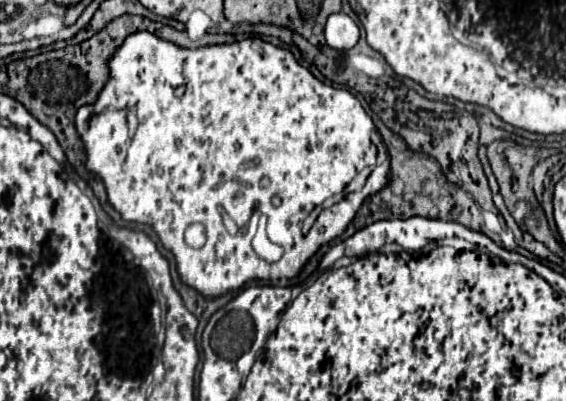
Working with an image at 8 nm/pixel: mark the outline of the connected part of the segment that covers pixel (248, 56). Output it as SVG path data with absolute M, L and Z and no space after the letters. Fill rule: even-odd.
M143 31L143 33L133 33L131 37L127 37L127 41L115 51L115 57L111 59L109 67L111 67L111 79L105 85L103 93L99 95L99 101L95 105L85 105L77 113L77 129L79 129L79 135L83 137L83 143L85 143L85 149L87 149L87 169L103 179L103 183L107 187L109 203L121 213L121 217L125 221L145 223L145 225L151 225L157 231L161 243L175 255L177 271L179 271L183 283L195 287L205 297L219 297L227 291L239 289L243 283L247 283L251 279L291 279L291 277L295 277L301 271L301 267L309 261L309 257L323 243L329 243L331 239L335 239L337 235L341 235L345 231L345 227L349 225L349 221L357 213L363 199L369 197L371 193L377 193L387 183L389 155L387 155L387 149L383 145L381 135L377 133L371 117L361 107L359 99L353 97L345 89L335 89L331 85L321 83L305 67L301 67L289 51L279 49L271 43L265 43L261 39L245 39L245 41L237 41L237 43L229 43L229 45L183 49L183 47L177 47L169 41L163 41L163 39ZM131 105L135 109L135 123L137 123L135 129L131 127ZM365 167L371 167L373 171L369 173L369 177L367 177L367 181L365 181L365 185L359 193L345 195L333 207L329 207L325 211L321 209L321 213L315 217L315 221L309 227L303 227L303 221L309 215L313 215L313 211L317 207L321 207L325 199L329 199L335 193L341 193L345 189L345 185L351 181L351 177ZM261 215L267 215L267 219L269 219L267 221L269 239L277 241L285 249L283 257L277 263L267 263L267 261L259 259L255 255L255 251L251 249L251 239L253 239L253 233L255 233L255 221ZM191 223L203 223L205 225L207 243L201 249L189 247L183 239L183 233Z

